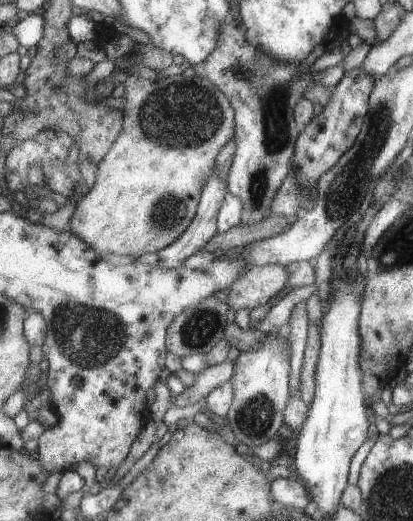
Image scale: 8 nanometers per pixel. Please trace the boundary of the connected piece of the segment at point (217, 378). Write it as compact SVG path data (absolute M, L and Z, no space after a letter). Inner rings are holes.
M226 360L217 365L201 366L199 370L194 372L196 379L194 384L186 387L172 402L173 406L190 406L198 403L201 398L208 396L214 388L228 382L232 374L234 374L234 361Z

